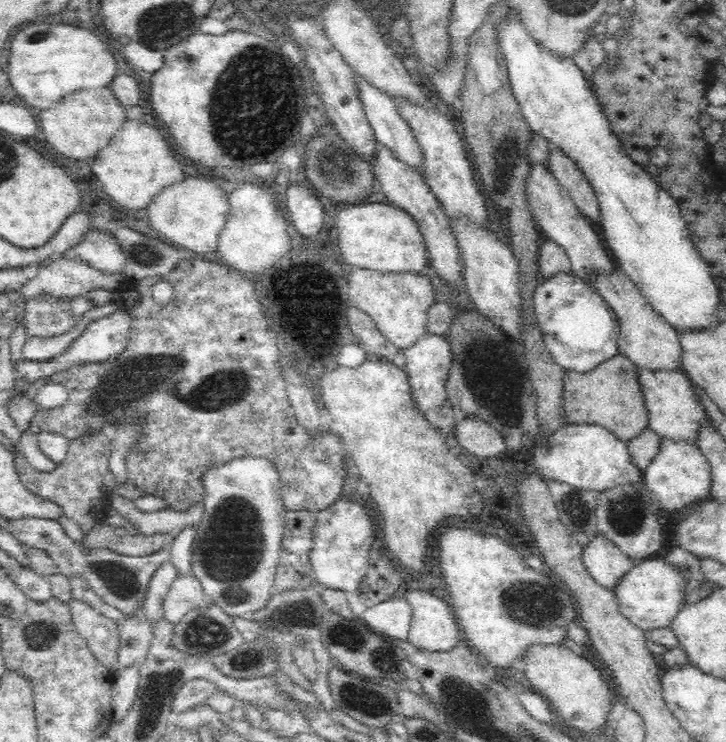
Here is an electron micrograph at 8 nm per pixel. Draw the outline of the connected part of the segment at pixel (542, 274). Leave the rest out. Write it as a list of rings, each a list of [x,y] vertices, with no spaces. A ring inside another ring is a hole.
[[[554,238],[544,240],[538,246],[538,278],[550,278],[556,274],[570,274],[572,262],[568,254],[554,242]]]

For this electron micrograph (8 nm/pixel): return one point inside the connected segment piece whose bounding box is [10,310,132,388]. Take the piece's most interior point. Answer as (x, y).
(104, 338)

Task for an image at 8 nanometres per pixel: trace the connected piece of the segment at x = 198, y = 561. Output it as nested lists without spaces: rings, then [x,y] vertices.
[[[258,456],[230,460],[222,466],[208,468],[198,476],[204,486],[206,512],[204,512],[204,520],[196,528],[196,538],[192,544],[192,570],[194,570],[194,576],[202,582],[206,596],[210,596],[230,616],[248,620],[252,618],[254,612],[260,612],[272,600],[278,562],[280,562],[280,550],[282,550],[282,538],[284,538],[284,526],[288,520],[286,518],[288,506],[286,506],[284,484],[280,476],[282,474],[270,460],[258,458]]]

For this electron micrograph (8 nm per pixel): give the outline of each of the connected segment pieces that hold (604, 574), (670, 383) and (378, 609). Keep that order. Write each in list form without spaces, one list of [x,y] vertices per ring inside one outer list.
[[[602,534],[590,536],[582,546],[582,562],[584,568],[604,586],[612,588],[618,576],[624,576],[632,566],[634,560],[626,556],[626,552]]]
[[[634,364],[634,376],[648,406],[648,428],[652,428],[660,438],[666,436],[670,440],[696,440],[696,430],[700,426],[698,422],[706,416],[706,410],[694,400],[690,380],[676,368],[646,368],[640,364]]]
[[[394,596],[390,600],[380,600],[358,616],[370,630],[380,632],[386,638],[402,638],[406,640],[406,632],[410,626],[410,606]]]

